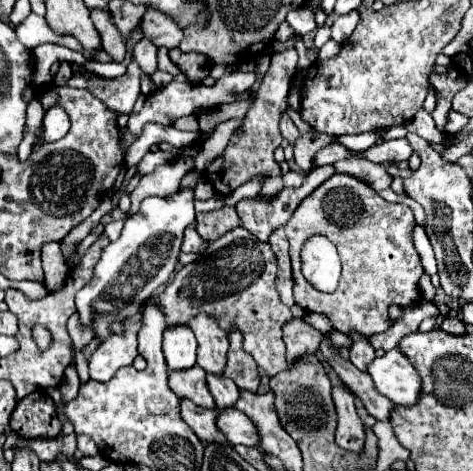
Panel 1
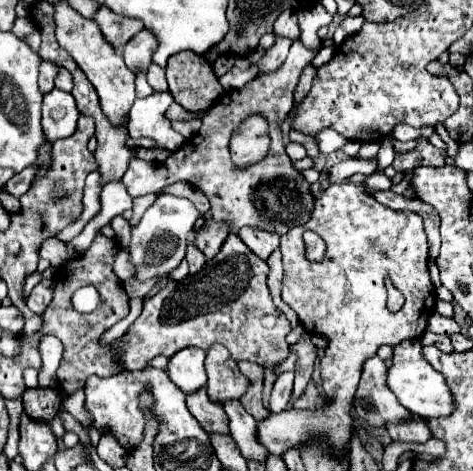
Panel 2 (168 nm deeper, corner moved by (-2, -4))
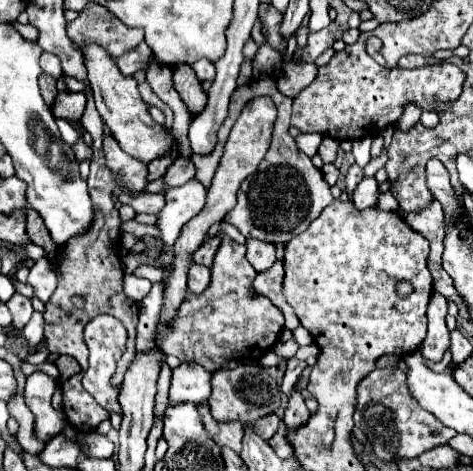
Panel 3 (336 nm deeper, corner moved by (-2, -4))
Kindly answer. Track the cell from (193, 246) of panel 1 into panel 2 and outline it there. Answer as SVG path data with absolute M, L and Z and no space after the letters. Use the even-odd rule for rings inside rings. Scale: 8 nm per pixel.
M189 245L189 247L187 247L185 259L189 261L189 275L197 273L197 271L203 267L203 263L205 263L205 255L203 255L195 245Z

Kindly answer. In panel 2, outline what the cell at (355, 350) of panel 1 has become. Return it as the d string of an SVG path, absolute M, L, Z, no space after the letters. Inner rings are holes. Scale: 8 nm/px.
M377 357L367 359L363 365L353 407L355 415L373 429L387 427L387 423L411 421L413 417L387 387L387 365Z

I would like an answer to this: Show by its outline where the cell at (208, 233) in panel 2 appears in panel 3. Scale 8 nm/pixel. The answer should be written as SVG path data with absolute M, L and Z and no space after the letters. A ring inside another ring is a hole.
M217 235L217 237L211 237L211 239L205 239L203 245L193 253L193 261L211 267L213 257L215 257L215 253L217 253L217 249L219 249L219 243L221 243L221 237L219 237L219 235Z

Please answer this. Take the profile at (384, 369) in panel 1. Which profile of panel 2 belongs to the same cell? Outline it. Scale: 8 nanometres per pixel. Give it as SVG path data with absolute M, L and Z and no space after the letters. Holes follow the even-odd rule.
M411 339L411 341L403 341L399 345L393 347L393 361L389 367L389 377L387 377L387 385L391 387L391 391L397 395L399 403L403 407L407 407L411 413L423 417L423 419L435 419L435 417L447 417L455 411L455 399L453 393L445 381L445 377L435 371L427 359L423 357L423 353L419 351L419 339Z

